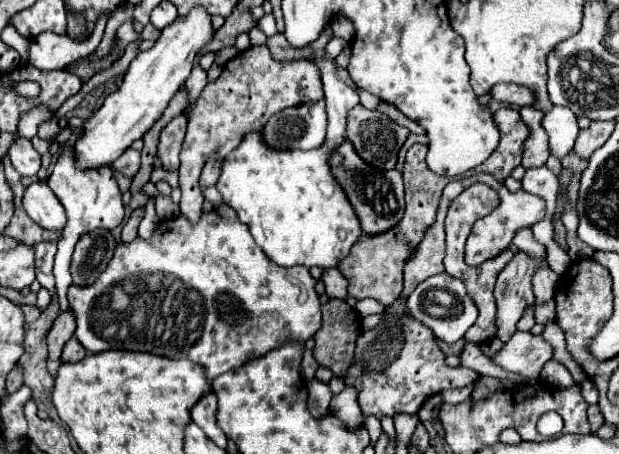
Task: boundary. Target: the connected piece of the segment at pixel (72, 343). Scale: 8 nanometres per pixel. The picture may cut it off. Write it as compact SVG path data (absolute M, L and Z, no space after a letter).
M72 337L72 339L66 343L66 347L64 347L62 361L64 361L64 363L78 363L78 361L82 361L86 355L88 355L88 351L84 351L84 347L80 347L80 343L76 343L76 339Z

